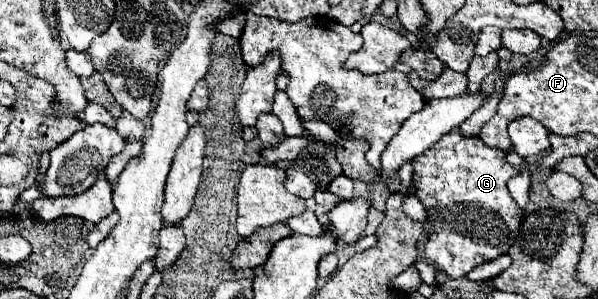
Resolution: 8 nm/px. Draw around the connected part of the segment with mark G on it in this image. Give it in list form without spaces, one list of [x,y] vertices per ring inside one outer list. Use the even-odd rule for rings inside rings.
[[[455,128],[413,162],[413,178],[417,182],[415,194],[427,208],[429,240],[425,246],[425,258],[435,266],[437,272],[443,272],[447,278],[463,278],[475,266],[507,254],[519,234],[523,210],[517,206],[507,190],[507,180],[517,176],[519,170],[505,158],[507,152],[493,150],[491,146],[485,146],[479,136],[463,136],[461,130]]]

